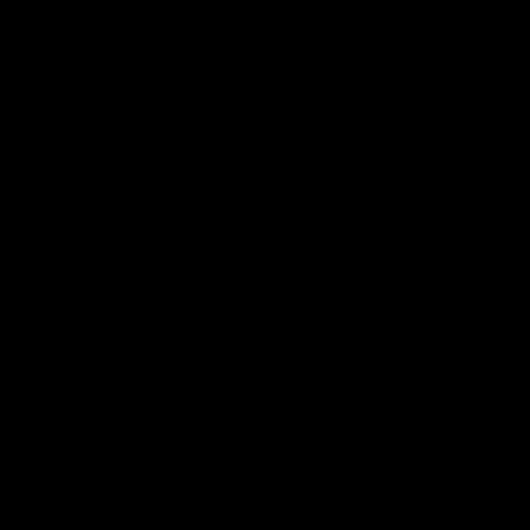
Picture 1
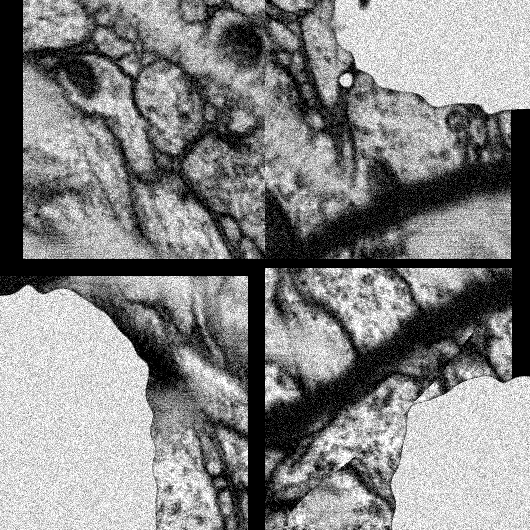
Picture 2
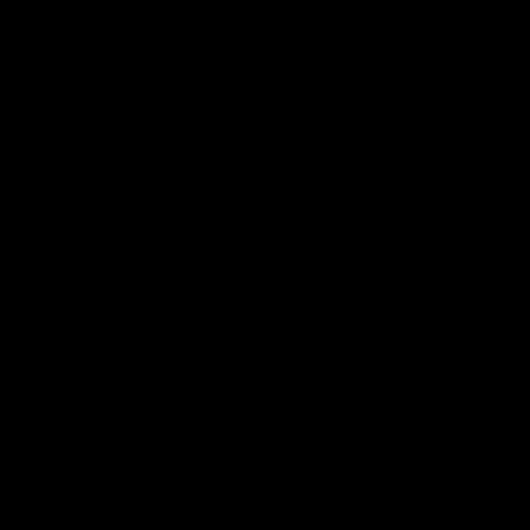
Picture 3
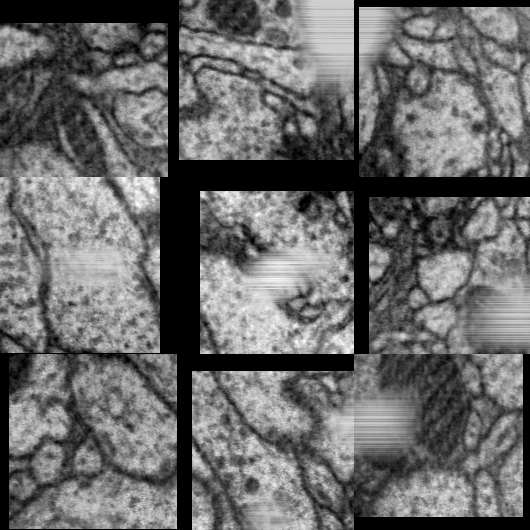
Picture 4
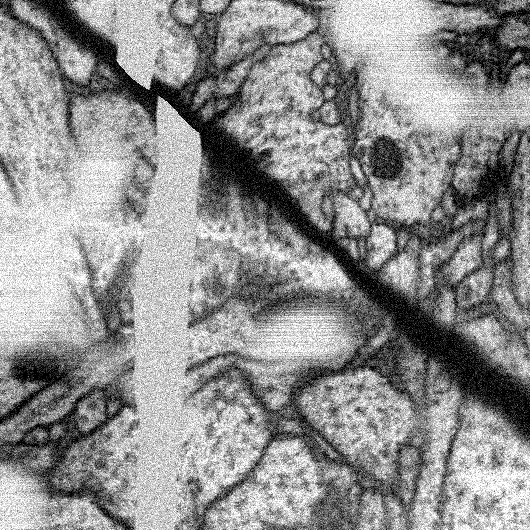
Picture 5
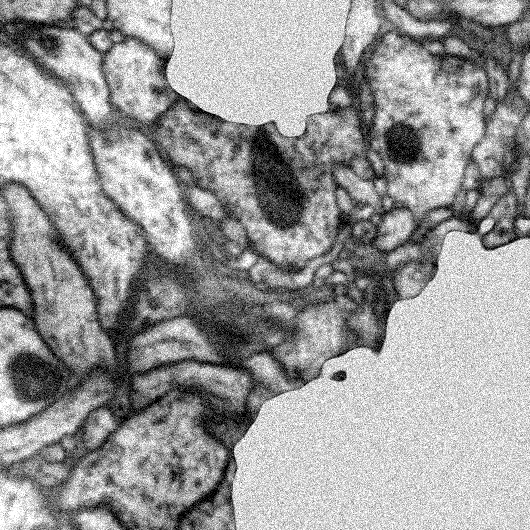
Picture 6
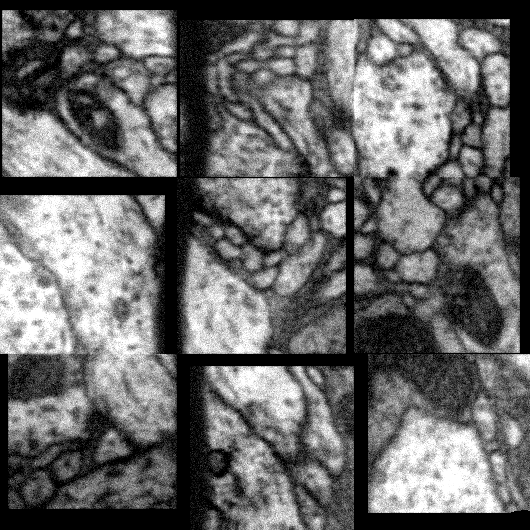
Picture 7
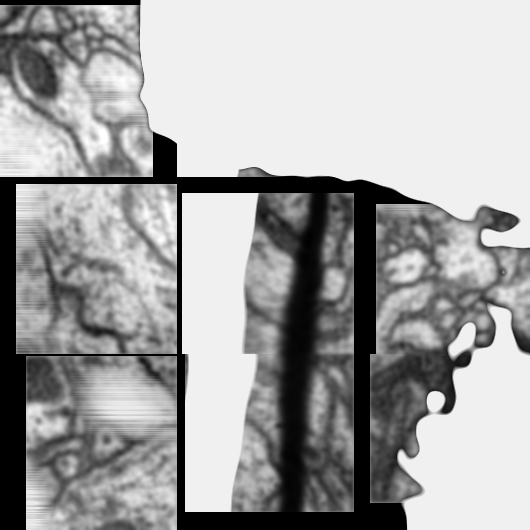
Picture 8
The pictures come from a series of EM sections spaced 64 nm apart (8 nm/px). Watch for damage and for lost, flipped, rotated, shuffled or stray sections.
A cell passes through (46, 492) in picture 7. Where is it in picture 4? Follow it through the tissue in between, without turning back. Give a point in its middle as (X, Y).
(23, 486)

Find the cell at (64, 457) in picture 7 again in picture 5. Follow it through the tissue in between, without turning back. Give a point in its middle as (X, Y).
(38, 436)

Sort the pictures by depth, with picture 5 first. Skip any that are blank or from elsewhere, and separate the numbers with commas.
5, 6, 2, 8, 7, 4

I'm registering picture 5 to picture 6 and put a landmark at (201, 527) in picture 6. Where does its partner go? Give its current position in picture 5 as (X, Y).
(230, 518)

